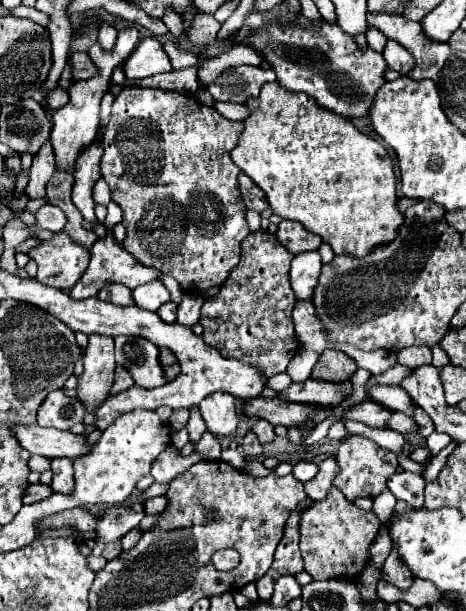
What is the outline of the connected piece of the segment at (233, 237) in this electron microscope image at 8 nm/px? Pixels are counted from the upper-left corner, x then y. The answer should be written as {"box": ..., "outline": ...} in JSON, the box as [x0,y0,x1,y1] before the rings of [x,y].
{"box":[101,85,249,295],"outline":[[[127,85],[123,87],[123,91],[115,97],[113,103],[113,111],[111,111],[111,121],[105,129],[105,139],[103,139],[103,147],[105,147],[105,155],[101,159],[101,173],[103,179],[107,181],[109,189],[111,189],[111,199],[121,207],[123,211],[123,225],[127,229],[127,237],[123,241],[123,247],[145,267],[155,267],[163,273],[169,273],[177,279],[177,283],[181,285],[181,289],[189,295],[201,295],[205,293],[209,287],[219,287],[221,283],[225,283],[225,279],[229,277],[229,271],[239,263],[241,257],[241,241],[249,235],[249,227],[245,221],[245,231],[239,229],[241,219],[243,219],[243,203],[241,203],[241,195],[239,195],[239,187],[237,187],[237,175],[239,175],[239,167],[233,163],[231,159],[231,149],[237,145],[239,135],[243,131],[243,123],[239,121],[229,121],[225,119],[221,113],[217,113],[213,107],[207,107],[203,103],[197,101],[197,97],[193,95],[183,95],[183,93],[175,93],[175,91],[165,91],[165,89],[143,89],[143,87],[135,87],[135,85]]]}

